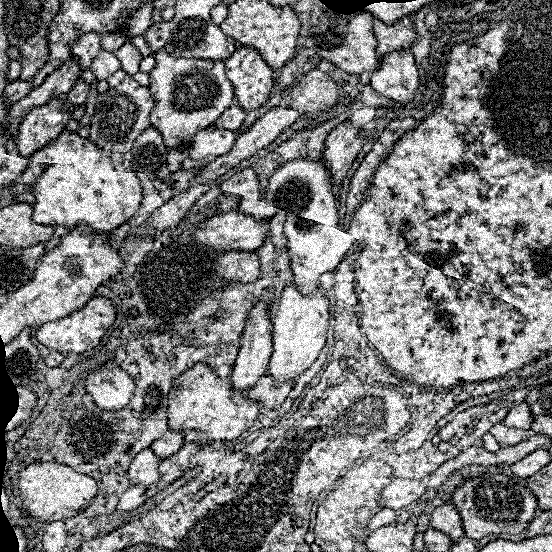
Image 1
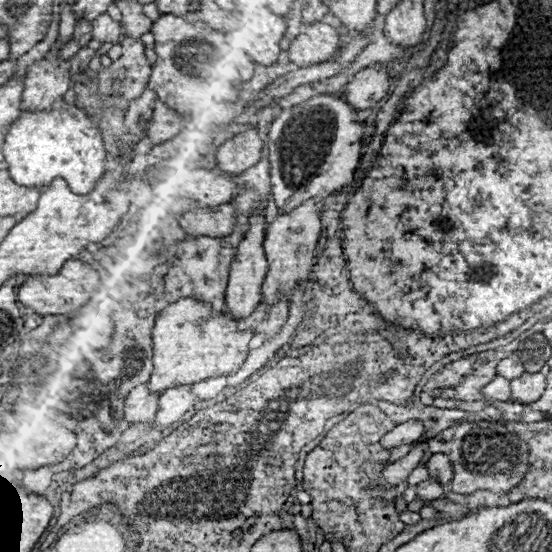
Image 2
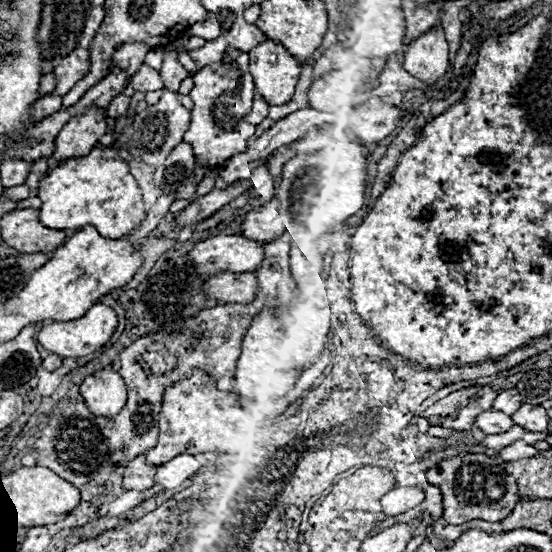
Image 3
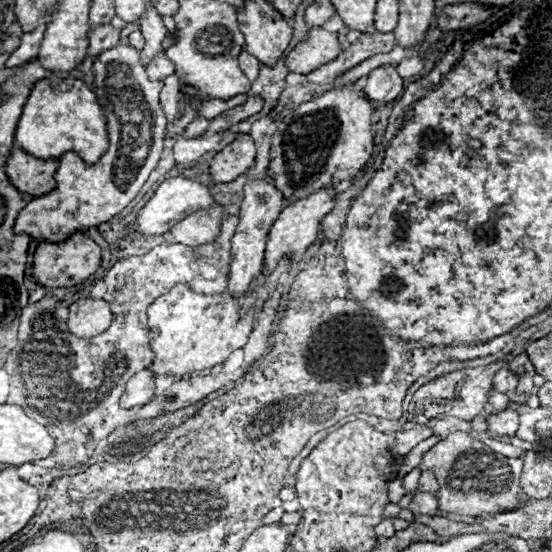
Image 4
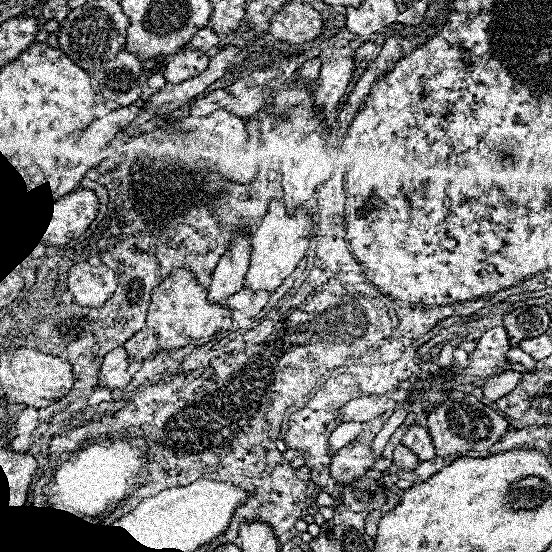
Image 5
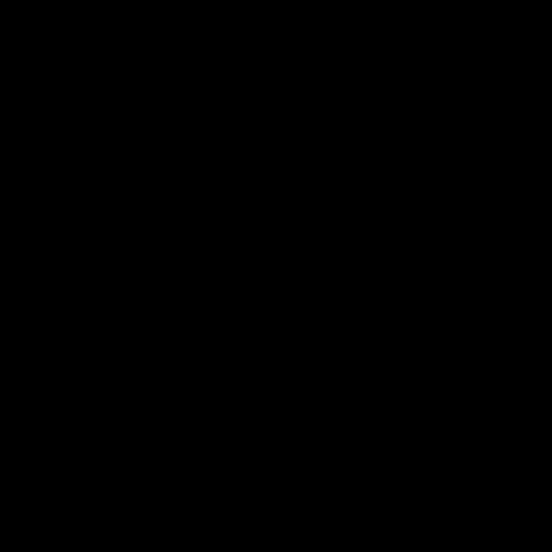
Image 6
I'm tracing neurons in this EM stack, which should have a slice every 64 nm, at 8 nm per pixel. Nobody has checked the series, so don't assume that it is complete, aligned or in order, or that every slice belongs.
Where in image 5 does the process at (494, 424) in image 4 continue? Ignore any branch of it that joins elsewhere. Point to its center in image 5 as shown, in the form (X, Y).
(541, 348)

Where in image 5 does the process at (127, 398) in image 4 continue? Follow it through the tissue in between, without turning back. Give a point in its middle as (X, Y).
(114, 374)

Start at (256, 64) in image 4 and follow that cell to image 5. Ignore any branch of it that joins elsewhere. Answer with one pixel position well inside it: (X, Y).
(207, 39)

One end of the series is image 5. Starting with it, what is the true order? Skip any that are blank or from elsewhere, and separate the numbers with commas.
5, 1, 3, 2, 4

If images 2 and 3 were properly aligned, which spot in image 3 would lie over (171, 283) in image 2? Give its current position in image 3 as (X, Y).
(183, 349)

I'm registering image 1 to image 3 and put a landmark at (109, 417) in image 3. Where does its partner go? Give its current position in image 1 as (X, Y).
(116, 407)

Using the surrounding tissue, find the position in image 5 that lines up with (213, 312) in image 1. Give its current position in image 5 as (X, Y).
(200, 211)

